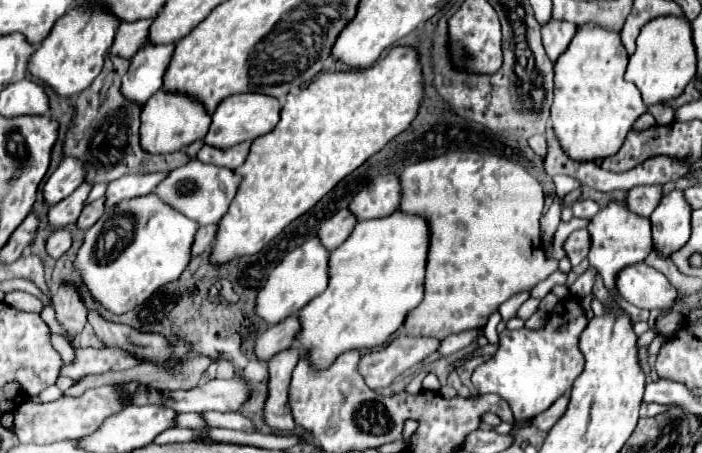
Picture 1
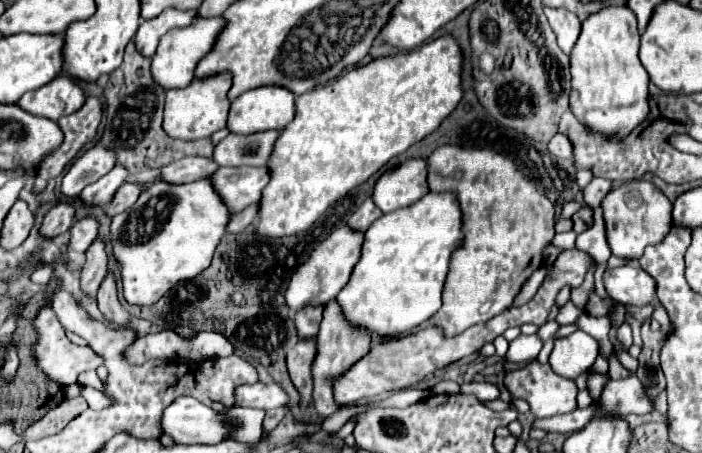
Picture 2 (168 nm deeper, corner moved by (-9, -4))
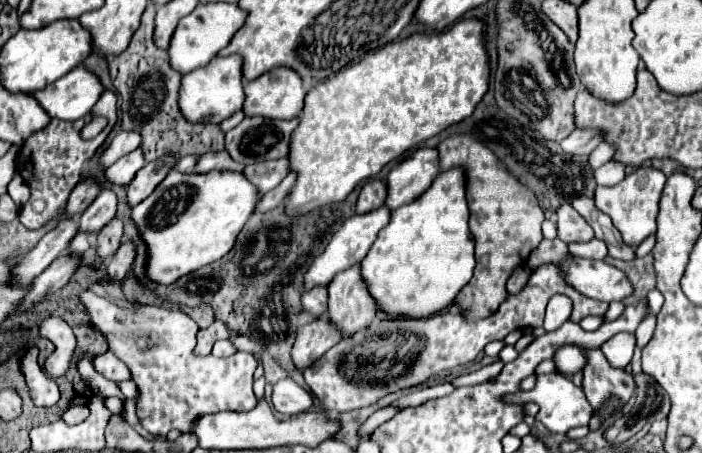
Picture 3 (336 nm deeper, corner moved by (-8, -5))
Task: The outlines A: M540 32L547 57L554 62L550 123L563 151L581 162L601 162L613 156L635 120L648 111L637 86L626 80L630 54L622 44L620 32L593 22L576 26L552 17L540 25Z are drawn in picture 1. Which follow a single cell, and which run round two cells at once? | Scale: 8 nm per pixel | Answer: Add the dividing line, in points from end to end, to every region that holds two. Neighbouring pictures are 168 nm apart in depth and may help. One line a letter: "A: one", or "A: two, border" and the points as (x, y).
A: two, border (577, 26), (567, 47), (554, 62)

